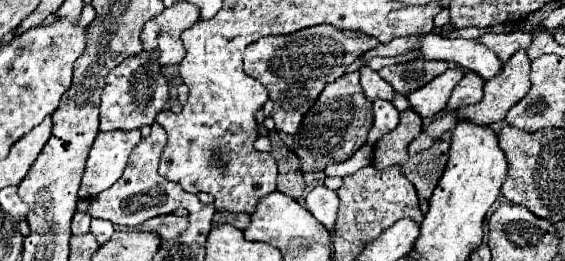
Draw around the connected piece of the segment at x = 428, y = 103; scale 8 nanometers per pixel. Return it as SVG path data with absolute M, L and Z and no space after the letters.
M449 68L449 70L445 70L445 74L437 76L433 82L423 86L421 90L411 92L409 102L411 102L413 110L421 118L437 116L441 110L445 110L445 106L449 102L449 94L453 92L453 88L457 86L457 82L461 78L463 78L461 68Z

